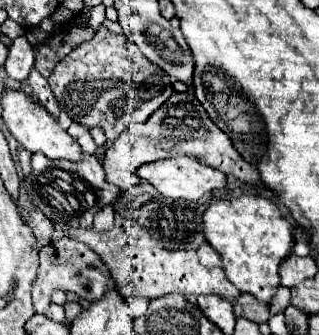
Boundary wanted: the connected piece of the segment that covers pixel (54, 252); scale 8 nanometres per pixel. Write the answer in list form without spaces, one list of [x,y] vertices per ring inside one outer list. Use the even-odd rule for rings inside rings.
[[[61,237],[39,251],[39,269],[37,279],[33,281],[33,307],[37,313],[45,313],[49,309],[49,297],[53,289],[73,291],[83,299],[95,301],[101,299],[109,287],[113,287],[113,279],[109,275],[107,265],[85,243],[71,237]]]

